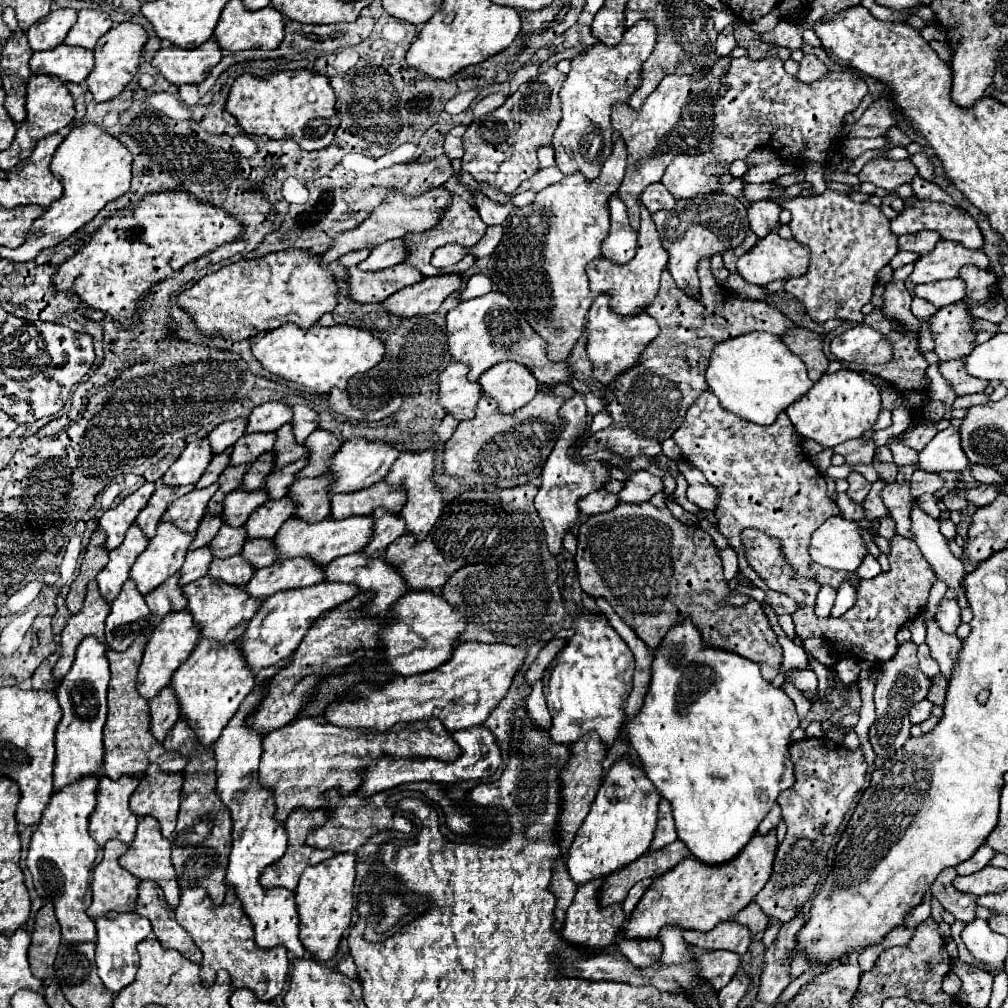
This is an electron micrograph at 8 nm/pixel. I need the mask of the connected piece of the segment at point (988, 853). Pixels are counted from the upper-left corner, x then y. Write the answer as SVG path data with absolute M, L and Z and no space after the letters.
M981 845L981 847L973 853L973 857L967 859L967 861L963 861L961 865L957 865L955 871L957 871L957 875L971 875L971 873L987 867L993 857L995 857L995 851L993 851L989 845Z

